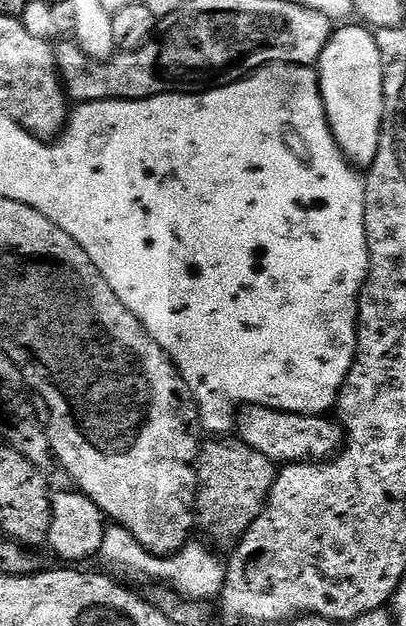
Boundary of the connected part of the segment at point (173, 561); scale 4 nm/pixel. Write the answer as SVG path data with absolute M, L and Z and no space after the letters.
M110 525L106 529L100 555L101 558L106 558L108 562L115 563L118 567L127 567L138 575L147 575L150 581L173 587L187 600L210 601L213 595L215 598L222 594L222 587L226 583L226 568L223 560L218 560L209 551L211 548L205 542L202 543L191 541L182 550L163 557L154 555L147 547L140 545L140 541L136 541L136 537L132 537L132 533L128 533L123 527Z

